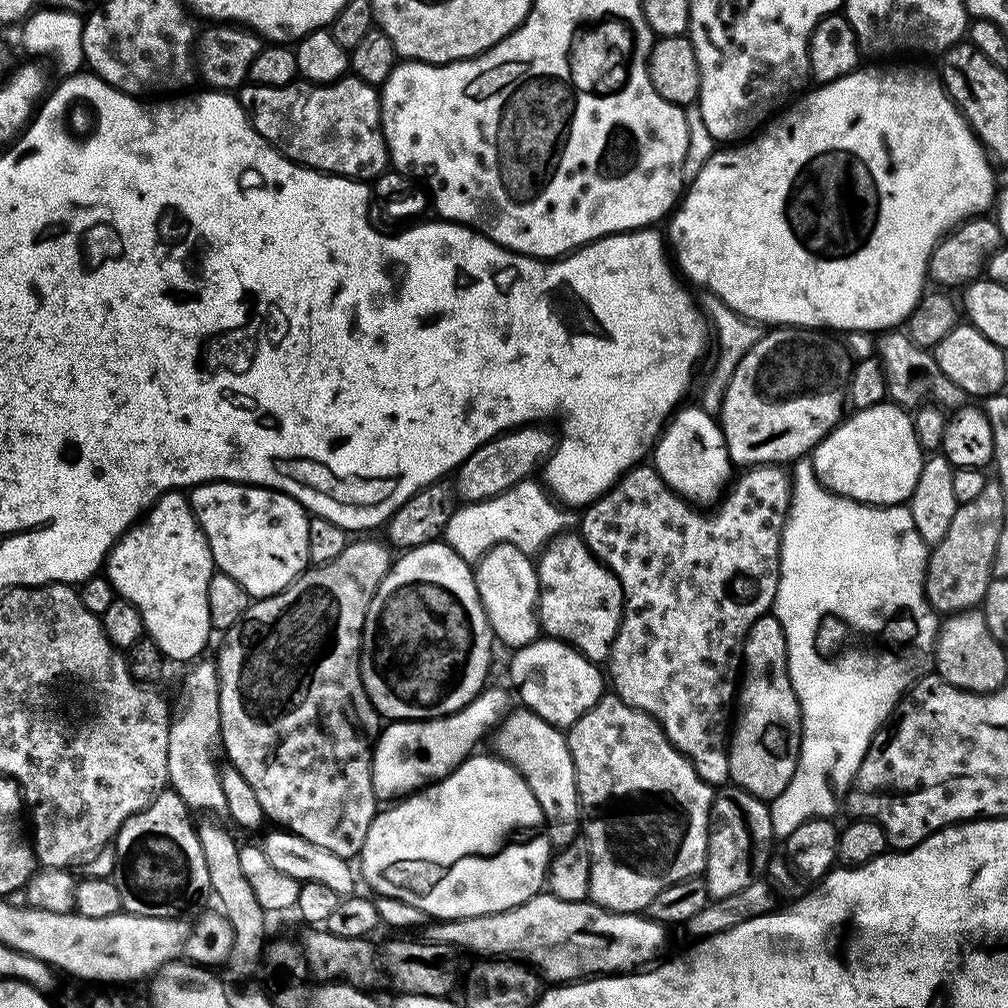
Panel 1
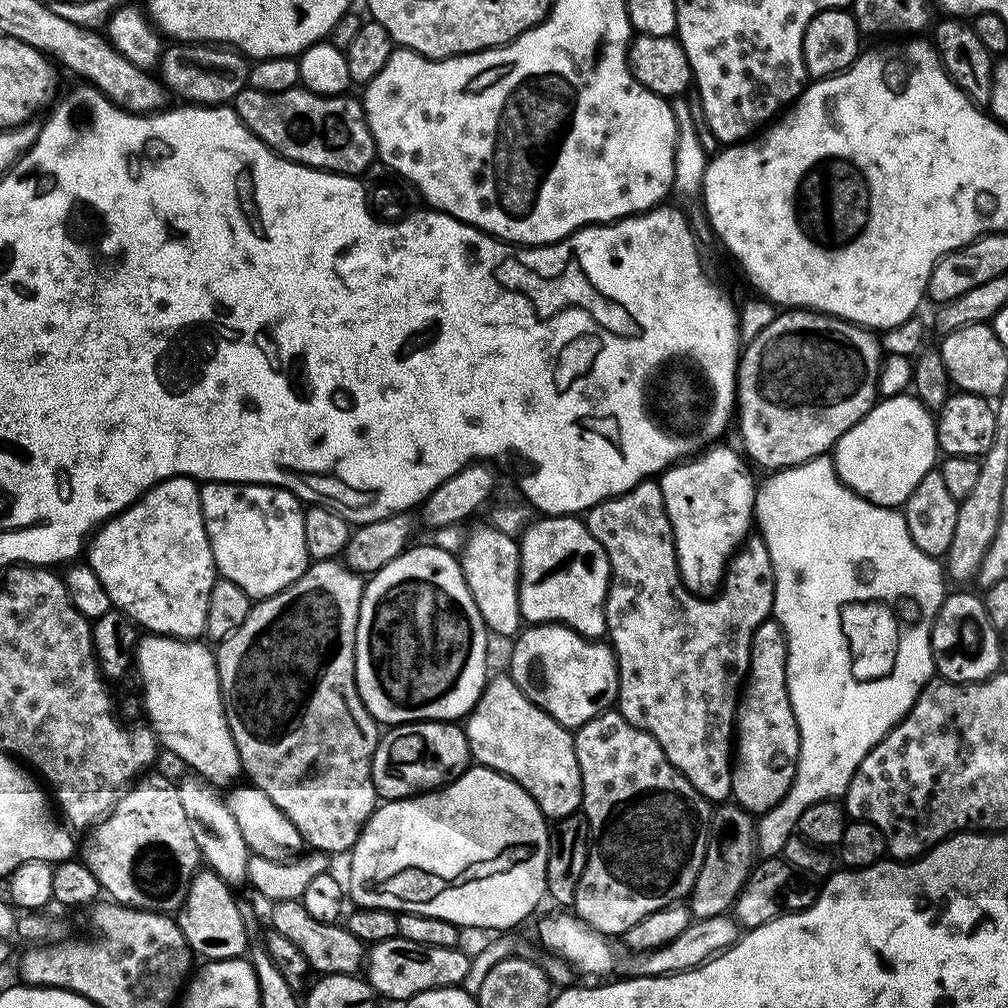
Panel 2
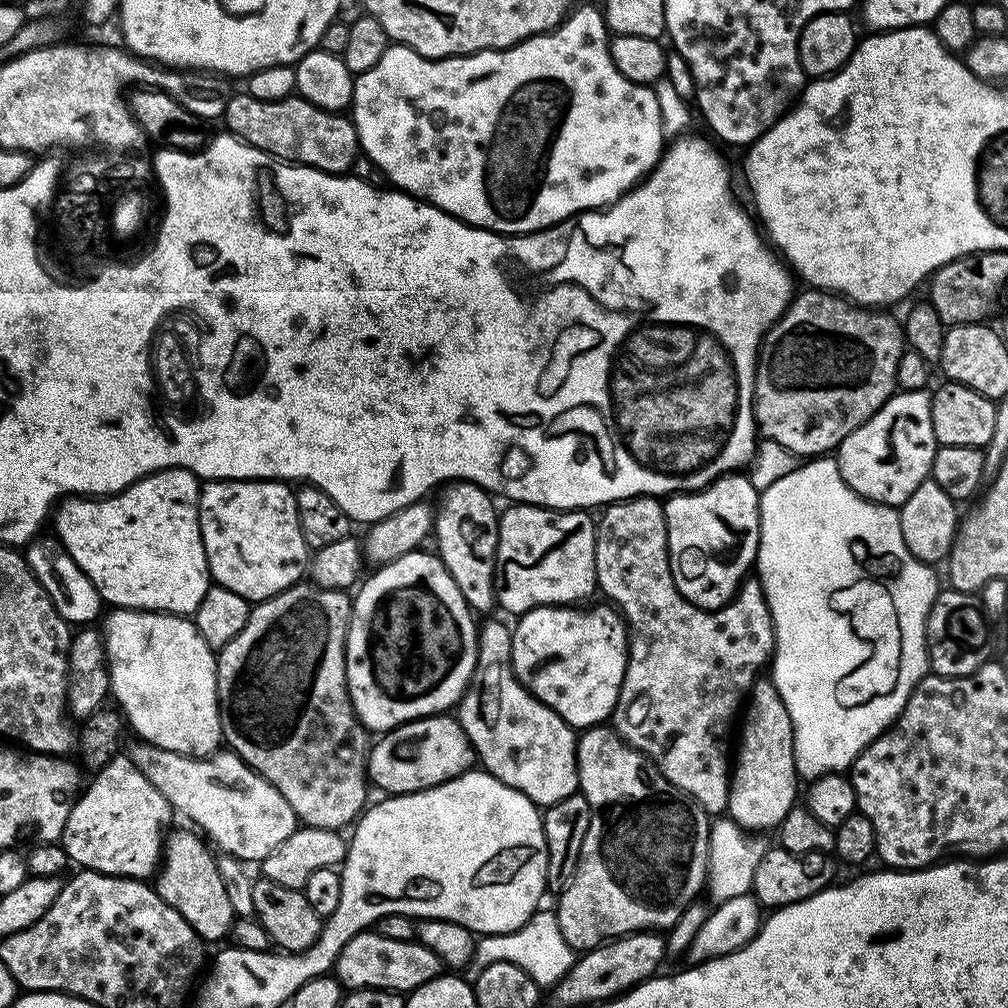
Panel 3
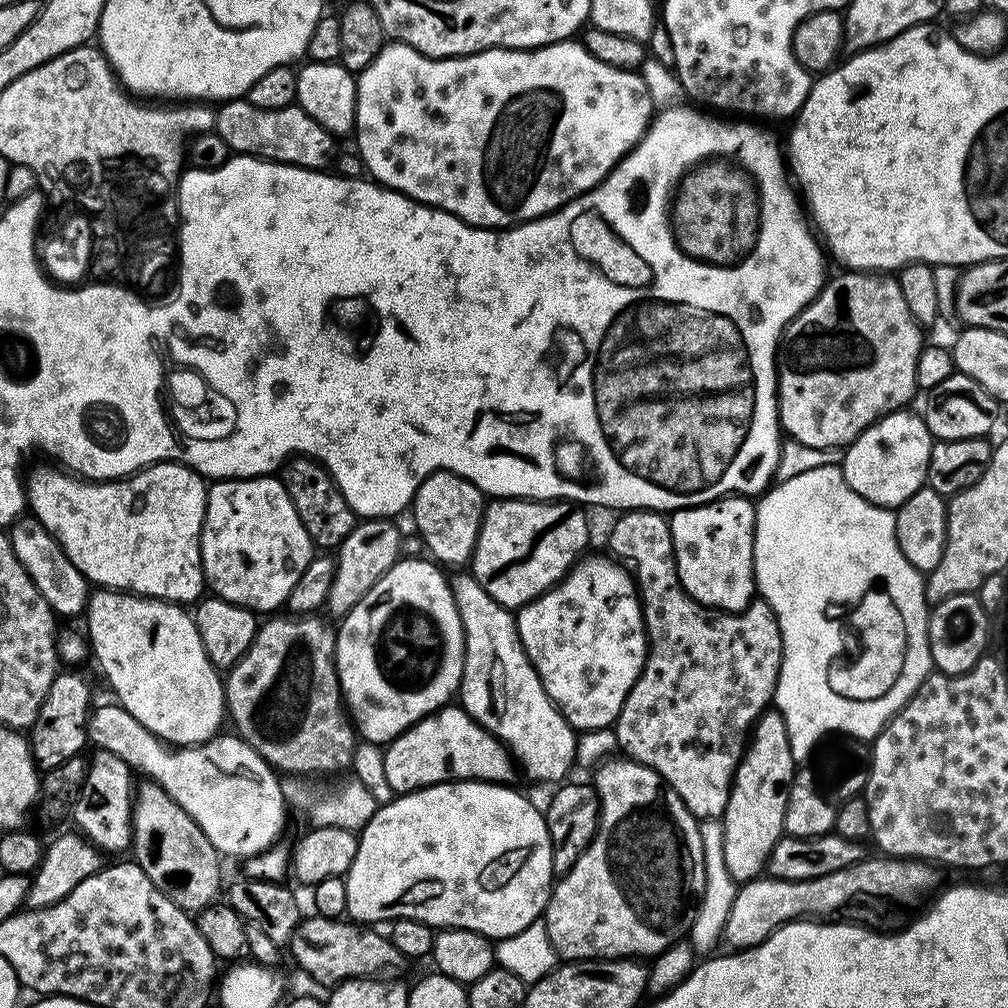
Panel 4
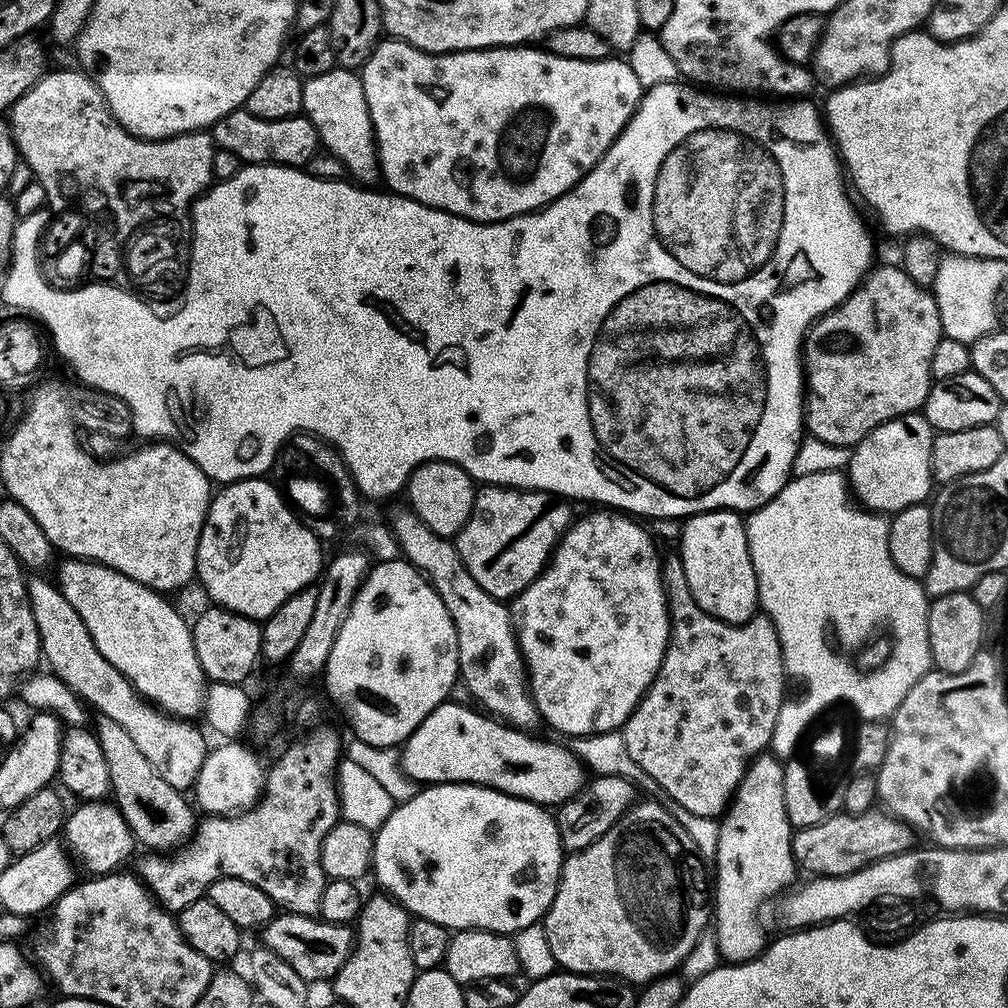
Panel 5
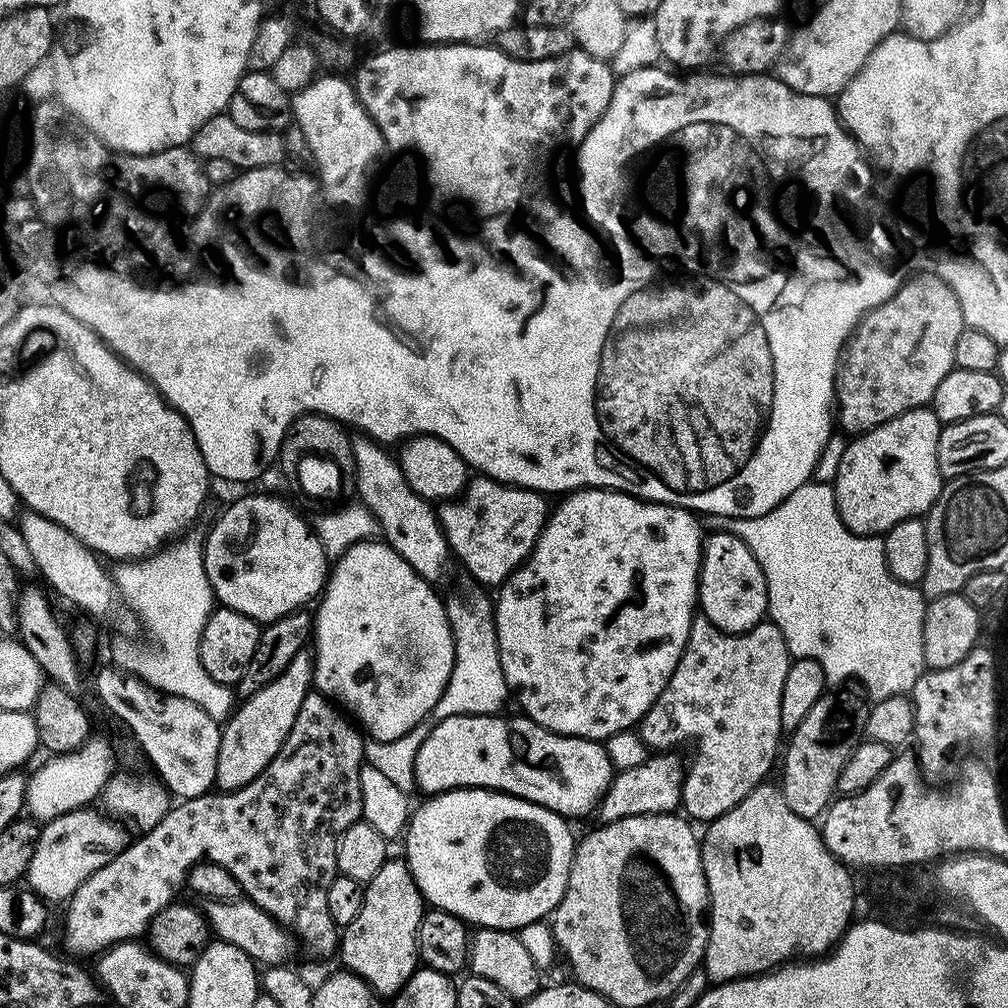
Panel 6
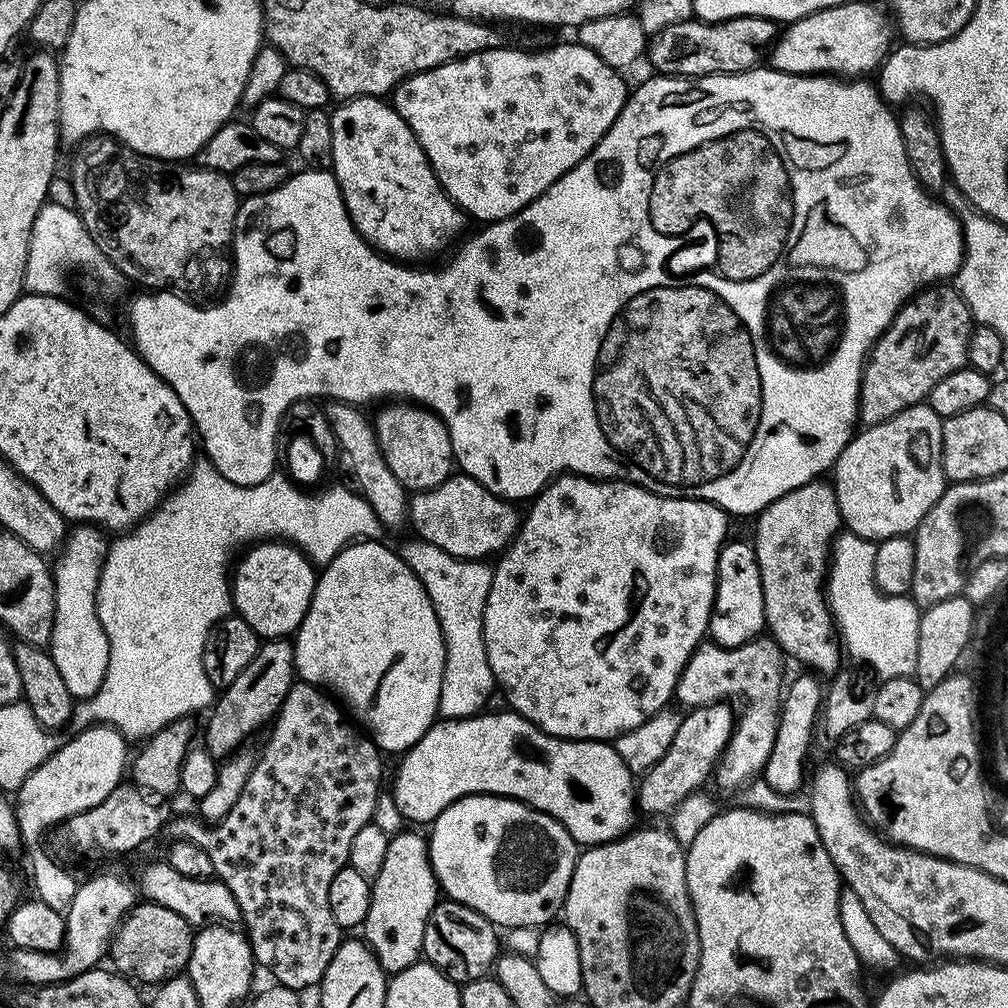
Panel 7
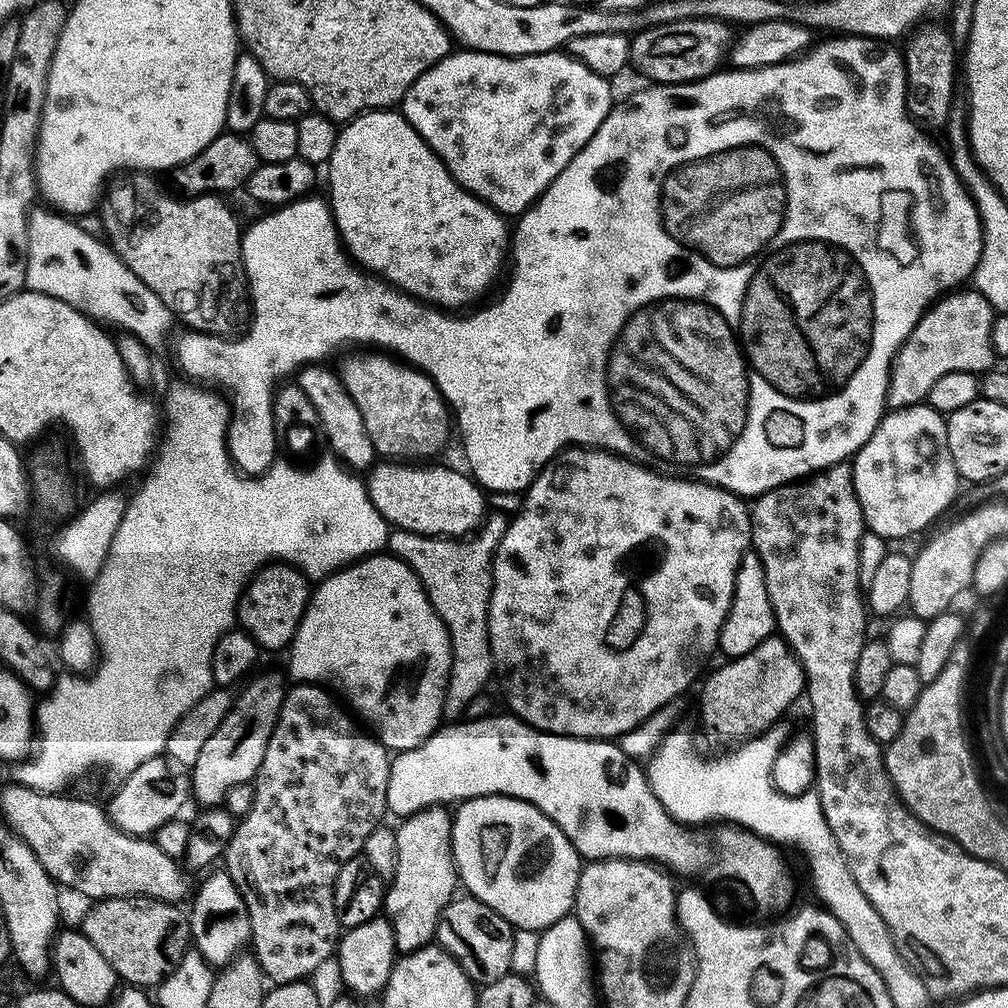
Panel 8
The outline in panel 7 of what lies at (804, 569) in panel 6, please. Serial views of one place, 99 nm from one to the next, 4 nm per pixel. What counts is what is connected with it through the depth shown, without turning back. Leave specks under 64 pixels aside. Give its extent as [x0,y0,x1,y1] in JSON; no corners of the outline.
[826,534,921,677]

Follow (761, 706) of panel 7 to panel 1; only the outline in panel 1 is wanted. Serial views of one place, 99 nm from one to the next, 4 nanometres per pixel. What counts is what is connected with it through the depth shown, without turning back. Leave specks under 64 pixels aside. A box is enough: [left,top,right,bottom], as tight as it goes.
[578,464,792,786]

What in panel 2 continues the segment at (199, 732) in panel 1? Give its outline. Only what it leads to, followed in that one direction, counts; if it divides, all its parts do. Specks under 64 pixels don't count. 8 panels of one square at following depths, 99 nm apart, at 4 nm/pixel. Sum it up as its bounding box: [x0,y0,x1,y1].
[179,779,250,887]

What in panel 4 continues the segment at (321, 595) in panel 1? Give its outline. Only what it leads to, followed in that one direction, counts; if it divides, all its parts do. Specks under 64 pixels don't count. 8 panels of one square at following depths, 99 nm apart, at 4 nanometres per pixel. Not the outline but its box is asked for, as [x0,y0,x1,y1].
[224,614,358,777]

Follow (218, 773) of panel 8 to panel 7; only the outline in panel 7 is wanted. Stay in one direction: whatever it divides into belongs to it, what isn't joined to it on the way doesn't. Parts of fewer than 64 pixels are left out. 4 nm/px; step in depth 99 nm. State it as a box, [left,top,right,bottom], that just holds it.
[204,638,296,758]

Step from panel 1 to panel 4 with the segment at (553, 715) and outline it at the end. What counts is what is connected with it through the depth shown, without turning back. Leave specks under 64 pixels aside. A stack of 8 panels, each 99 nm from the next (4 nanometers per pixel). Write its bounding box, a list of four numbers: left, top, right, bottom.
[515,554,648,733]

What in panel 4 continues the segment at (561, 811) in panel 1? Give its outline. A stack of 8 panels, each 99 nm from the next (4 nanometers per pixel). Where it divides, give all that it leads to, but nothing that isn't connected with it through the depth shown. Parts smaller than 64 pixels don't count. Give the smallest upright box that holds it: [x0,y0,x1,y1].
[450,571,577,781]

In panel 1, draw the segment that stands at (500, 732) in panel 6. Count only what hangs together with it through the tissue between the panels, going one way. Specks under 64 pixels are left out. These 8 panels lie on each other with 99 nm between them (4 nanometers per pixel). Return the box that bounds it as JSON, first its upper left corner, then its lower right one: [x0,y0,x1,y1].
[372,686,508,802]

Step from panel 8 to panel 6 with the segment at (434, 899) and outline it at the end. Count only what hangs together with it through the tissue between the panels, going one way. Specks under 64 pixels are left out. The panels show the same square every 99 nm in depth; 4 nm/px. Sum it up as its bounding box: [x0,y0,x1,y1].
[338,860,425,998]

